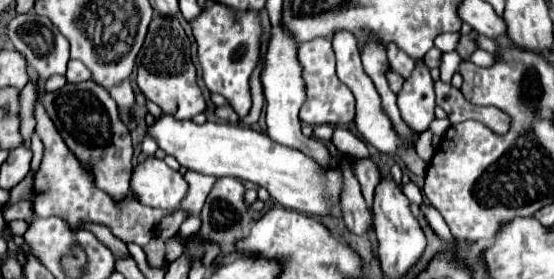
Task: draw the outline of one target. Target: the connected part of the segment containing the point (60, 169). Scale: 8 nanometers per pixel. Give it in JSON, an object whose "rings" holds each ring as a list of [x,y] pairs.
{"rings":[[[27,67],[27,75],[29,75],[31,83],[37,83],[37,103],[35,103],[35,121],[37,121],[37,125],[35,125],[35,133],[41,137],[43,147],[45,147],[43,161],[41,161],[41,167],[39,167],[39,173],[37,173],[37,179],[35,179],[35,191],[39,191],[39,197],[33,201],[35,215],[43,217],[43,207],[49,207],[51,215],[57,215],[57,217],[65,219],[73,229],[81,221],[93,221],[93,223],[101,223],[101,225],[109,227],[111,233],[115,237],[119,237],[121,241],[137,243],[137,245],[145,247],[149,243],[151,231],[157,227],[159,219],[167,213],[173,213],[173,211],[141,207],[141,203],[137,203],[131,195],[127,195],[123,205],[117,205],[107,193],[97,189],[93,185],[91,177],[85,173],[79,159],[73,155],[73,151],[69,151],[69,147],[61,139],[59,131],[53,127],[53,121],[45,115],[45,107],[41,107],[41,95],[45,95],[45,87],[39,81],[39,75],[35,73],[35,77],[33,77],[31,67]]]}

